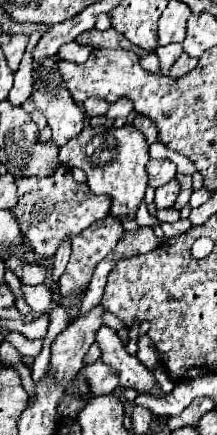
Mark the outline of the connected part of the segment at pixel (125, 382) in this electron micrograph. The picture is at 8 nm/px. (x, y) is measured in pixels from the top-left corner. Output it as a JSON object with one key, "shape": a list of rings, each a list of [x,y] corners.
{"shape":[[[103,325],[95,335],[95,343],[101,349],[101,361],[105,361],[119,375],[121,387],[133,387],[141,393],[149,393],[157,397],[163,395],[163,391],[157,389],[151,371],[137,357],[131,357],[127,353],[125,345],[121,343],[121,339],[113,329]]]}

